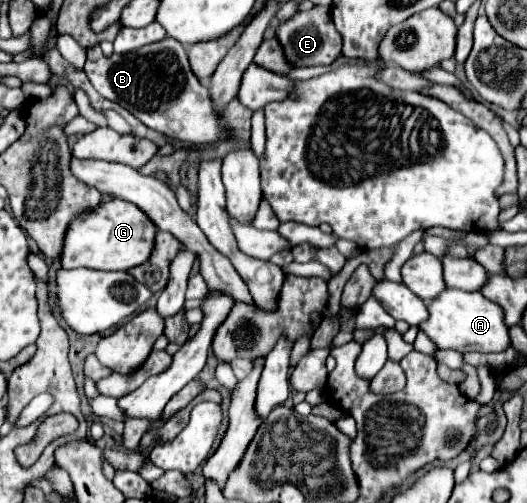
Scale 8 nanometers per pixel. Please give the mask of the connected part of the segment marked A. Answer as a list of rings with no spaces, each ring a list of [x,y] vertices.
[[[445,289],[437,299],[427,303],[429,319],[421,323],[421,329],[439,349],[453,349],[461,353],[497,353],[511,345],[509,327],[505,325],[503,309],[483,297],[481,293],[467,293],[459,289]]]

